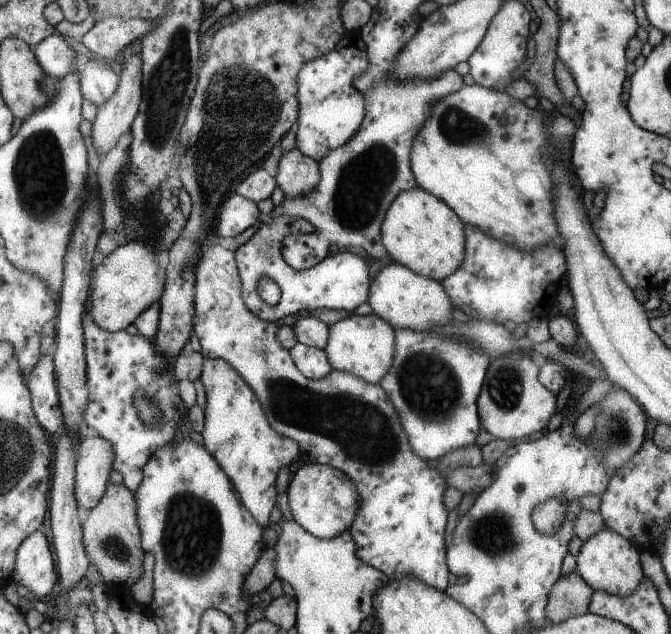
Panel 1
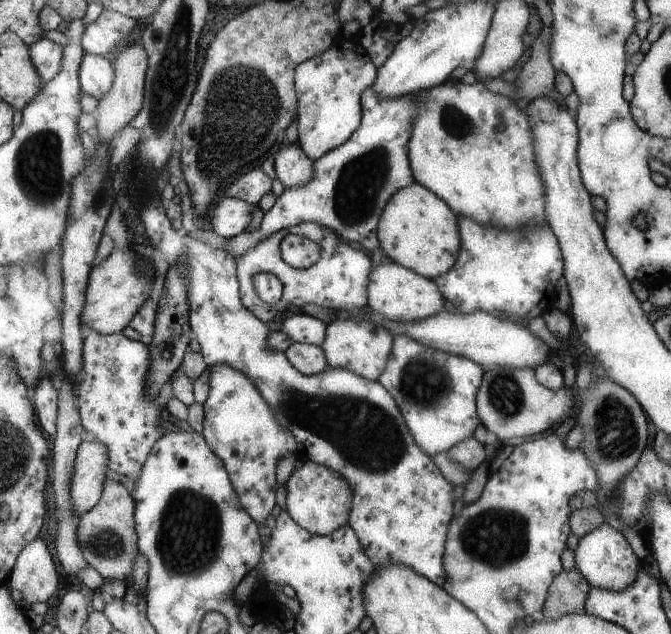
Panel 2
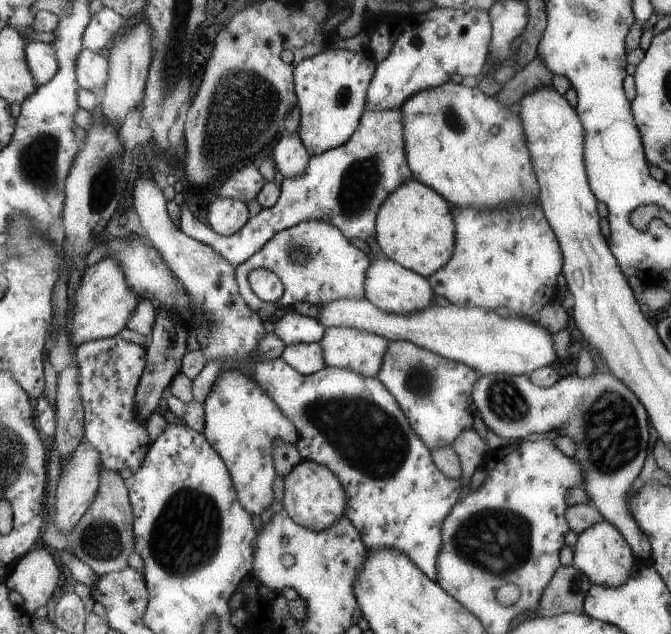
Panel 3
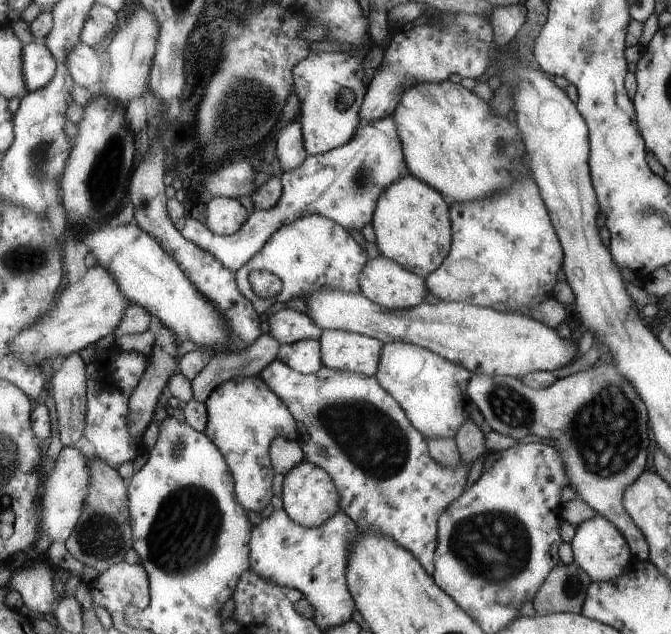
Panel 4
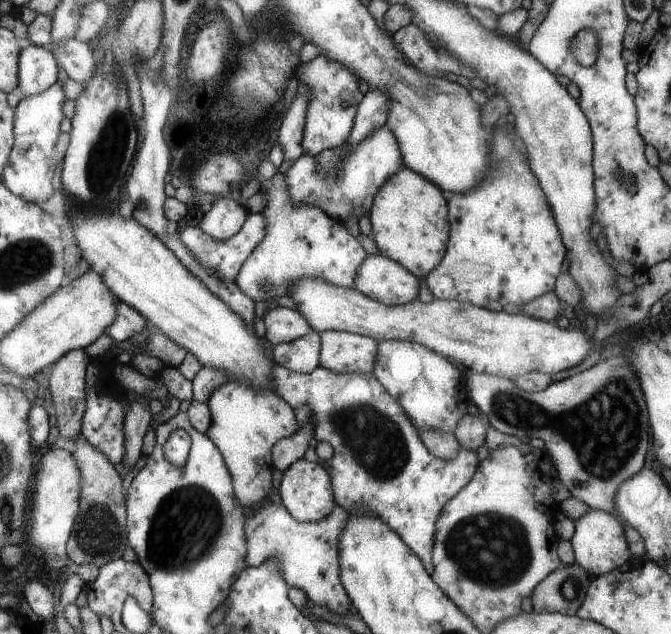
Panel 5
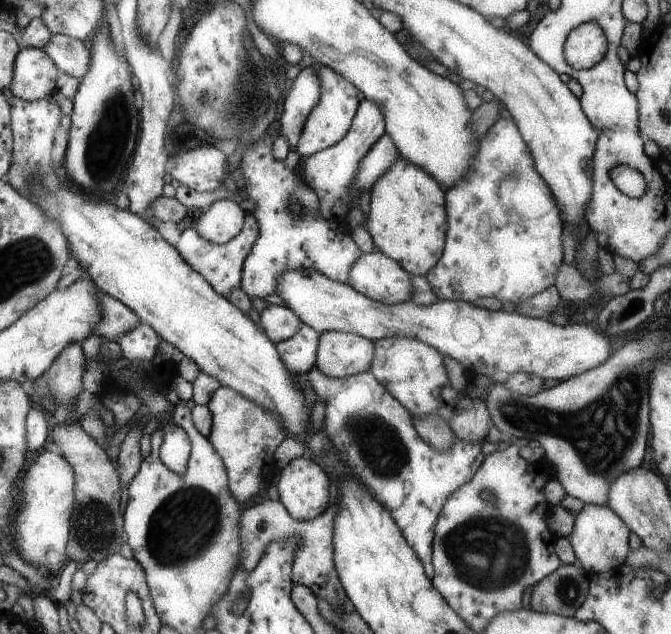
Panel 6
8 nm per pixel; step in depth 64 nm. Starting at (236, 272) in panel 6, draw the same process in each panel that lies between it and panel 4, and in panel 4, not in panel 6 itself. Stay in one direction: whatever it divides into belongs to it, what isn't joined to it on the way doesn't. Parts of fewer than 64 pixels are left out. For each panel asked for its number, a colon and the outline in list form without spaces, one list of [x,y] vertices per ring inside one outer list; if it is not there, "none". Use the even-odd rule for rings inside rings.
4: [[[391,116],[381,118],[381,122],[363,122],[359,124],[357,134],[345,142],[345,146],[329,150],[323,156],[309,156],[299,168],[283,172],[283,198],[279,204],[271,210],[251,214],[249,222],[245,222],[237,234],[227,238],[217,236],[207,228],[207,224],[191,218],[185,222],[183,236],[197,244],[199,250],[203,248],[207,254],[213,254],[213,258],[217,258],[223,266],[239,272],[257,252],[263,250],[275,230],[305,214],[323,214],[347,232],[361,232],[363,226],[373,222],[373,210],[377,210],[381,194],[385,194],[385,190],[389,190],[389,186],[393,186],[393,182],[397,182],[401,176],[405,178],[405,174],[409,174],[409,168],[405,164],[397,122]]]
5: [[[261,212],[259,214],[251,214],[247,218],[243,230],[239,234],[235,234],[233,238],[225,240],[225,242],[215,240],[209,234],[205,234],[201,226],[187,226],[183,230],[183,234],[179,234],[179,236],[181,236],[183,244],[189,248],[189,252],[193,256],[197,256],[197,260],[203,264],[203,268],[207,268],[207,270],[223,276],[225,282],[237,282],[237,276],[241,274],[245,262],[249,262],[249,258],[253,258],[253,252],[257,250],[257,246],[261,246],[261,242],[267,238],[267,232],[265,232],[267,226],[265,226],[265,222],[267,222],[265,214],[261,214]]]

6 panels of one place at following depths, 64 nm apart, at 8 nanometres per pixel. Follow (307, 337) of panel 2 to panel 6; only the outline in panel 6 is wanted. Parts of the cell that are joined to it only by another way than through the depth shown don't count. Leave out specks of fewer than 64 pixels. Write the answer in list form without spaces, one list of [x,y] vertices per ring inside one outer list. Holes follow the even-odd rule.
[[[267,306],[261,312],[261,326],[265,334],[279,346],[281,342],[293,338],[305,322],[287,306]]]

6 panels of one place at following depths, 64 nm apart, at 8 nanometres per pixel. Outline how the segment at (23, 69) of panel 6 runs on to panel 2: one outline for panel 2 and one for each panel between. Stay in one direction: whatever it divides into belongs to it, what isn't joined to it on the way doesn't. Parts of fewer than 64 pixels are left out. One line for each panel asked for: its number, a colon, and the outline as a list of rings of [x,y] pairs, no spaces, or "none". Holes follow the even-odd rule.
2: [[[43,38],[41,42],[31,44],[29,54],[31,54],[33,66],[37,68],[37,74],[41,76],[41,80],[45,84],[53,82],[61,74],[61,70],[65,66],[65,62],[63,62],[63,46],[53,42],[53,40]]]
3: [[[31,42],[31,44],[27,44],[25,54],[27,54],[27,60],[29,60],[29,70],[33,74],[33,80],[37,82],[39,88],[53,82],[53,78],[57,78],[61,64],[59,64],[57,52],[51,44]]]
4: [[[27,44],[25,46],[25,84],[29,94],[45,90],[57,78],[59,64],[47,44]]]
5: [[[29,46],[21,52],[21,70],[17,94],[21,98],[31,98],[51,90],[59,82],[61,66],[51,48]]]

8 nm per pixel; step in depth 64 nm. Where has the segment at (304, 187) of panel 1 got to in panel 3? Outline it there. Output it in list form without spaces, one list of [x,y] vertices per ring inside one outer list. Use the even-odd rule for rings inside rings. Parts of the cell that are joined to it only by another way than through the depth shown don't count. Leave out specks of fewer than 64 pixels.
[[[301,130],[289,134],[289,136],[281,136],[275,148],[275,162],[279,172],[285,178],[301,178],[307,172],[309,160],[313,156],[309,154],[309,150],[303,144],[301,138]]]

